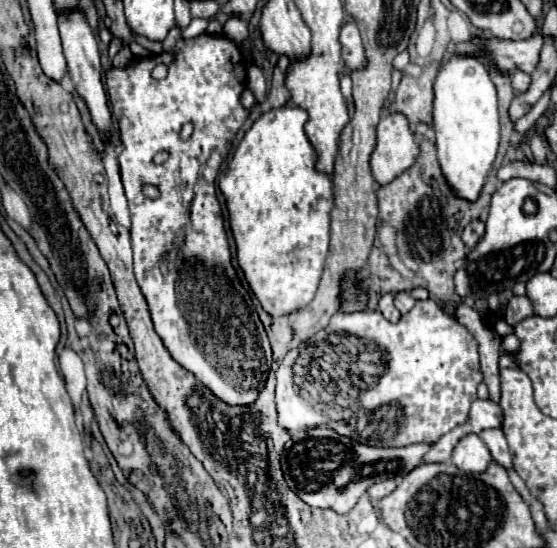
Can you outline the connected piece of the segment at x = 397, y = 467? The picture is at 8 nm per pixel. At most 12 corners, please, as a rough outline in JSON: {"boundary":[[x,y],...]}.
{"boundary":[[330,428],[294,434],[288,488],[344,514],[378,480],[404,478],[428,444],[374,448]]}

